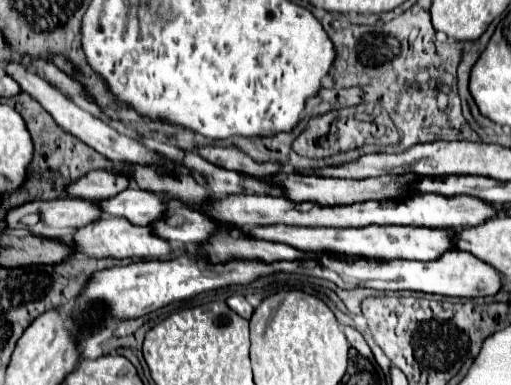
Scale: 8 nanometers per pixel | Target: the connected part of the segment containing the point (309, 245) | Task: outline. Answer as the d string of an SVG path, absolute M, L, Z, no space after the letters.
M266 225L242 229L252 239L286 243L302 251L342 251L348 255L382 255L386 259L416 259L434 261L446 251L454 251L454 229L428 229L428 227L396 227L396 225L366 225L366 227L290 227L290 225Z

